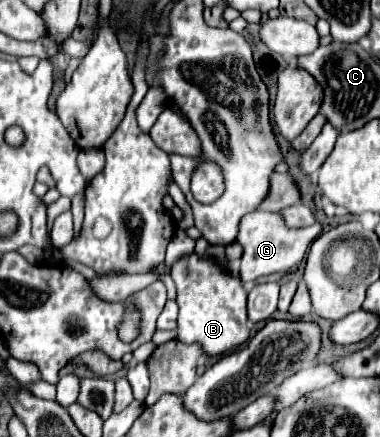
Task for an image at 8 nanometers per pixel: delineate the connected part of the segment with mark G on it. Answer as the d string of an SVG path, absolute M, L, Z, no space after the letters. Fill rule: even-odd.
M256 210L254 214L246 214L240 222L240 232L236 238L236 242L242 244L242 248L244 248L242 266L240 266L240 280L244 284L250 284L260 276L286 272L288 268L292 268L296 262L300 262L304 258L308 246L314 242L314 238L319 236L322 230L323 227L318 222L308 228L288 228L282 222L280 212Z

